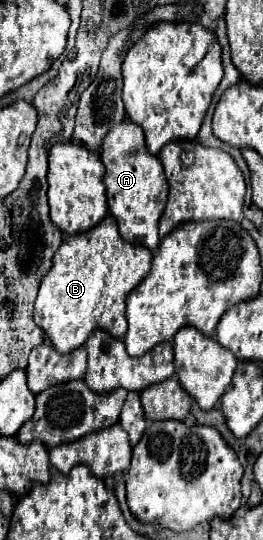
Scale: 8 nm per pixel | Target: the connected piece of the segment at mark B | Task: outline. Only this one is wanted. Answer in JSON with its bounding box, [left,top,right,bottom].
[34,215,152,353]

